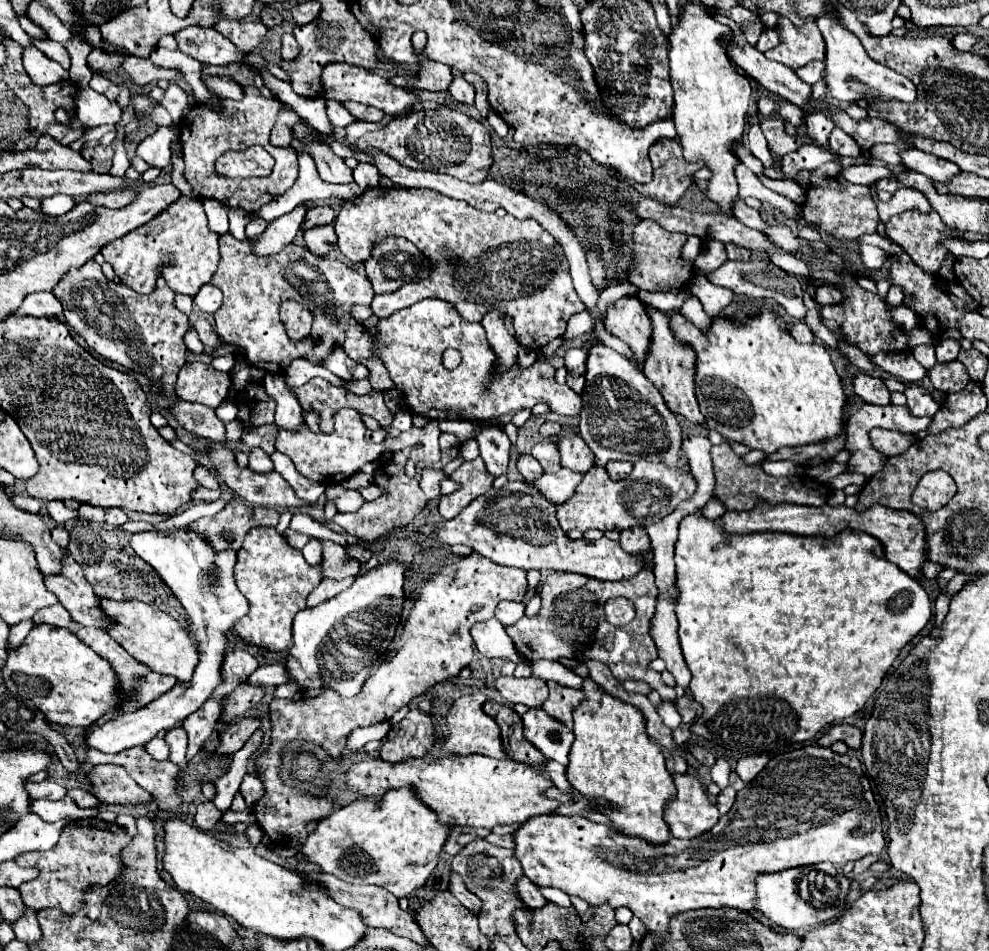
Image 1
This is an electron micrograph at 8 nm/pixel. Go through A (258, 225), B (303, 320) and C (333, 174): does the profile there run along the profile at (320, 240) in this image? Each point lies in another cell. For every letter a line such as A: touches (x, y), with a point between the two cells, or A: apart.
A: apart
B: apart
C: apart

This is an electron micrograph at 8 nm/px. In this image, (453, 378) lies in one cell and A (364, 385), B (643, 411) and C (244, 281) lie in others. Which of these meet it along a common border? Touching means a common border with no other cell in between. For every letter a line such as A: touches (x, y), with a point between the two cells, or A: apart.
A: apart
B: touches (581, 405)
C: touches (381, 361)

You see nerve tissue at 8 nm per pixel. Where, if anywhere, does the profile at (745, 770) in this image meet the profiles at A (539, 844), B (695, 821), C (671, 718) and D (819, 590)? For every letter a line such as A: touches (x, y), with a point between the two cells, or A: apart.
A: touches (759, 772)
B: apart
C: apart
D: touches (752, 754)

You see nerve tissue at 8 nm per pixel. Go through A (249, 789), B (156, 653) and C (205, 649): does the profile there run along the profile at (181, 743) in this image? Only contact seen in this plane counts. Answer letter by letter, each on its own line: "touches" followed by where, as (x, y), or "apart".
A: apart
B: apart
C: touches (173, 727)

